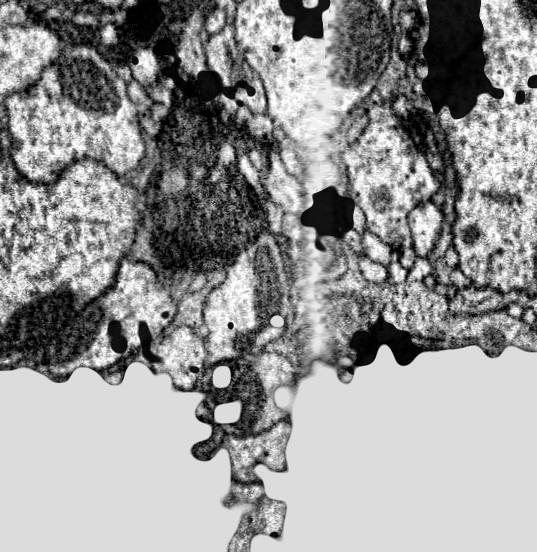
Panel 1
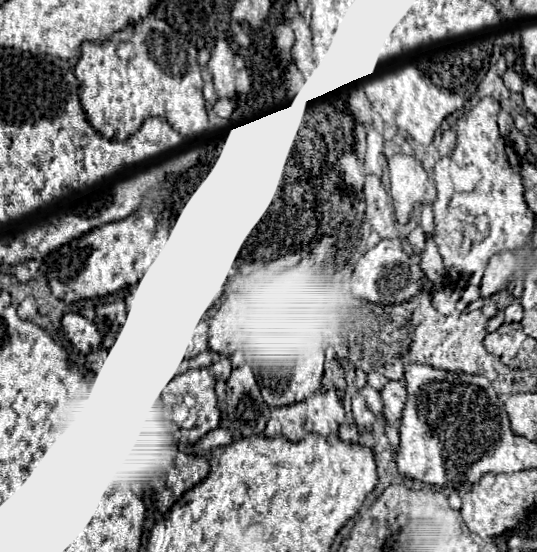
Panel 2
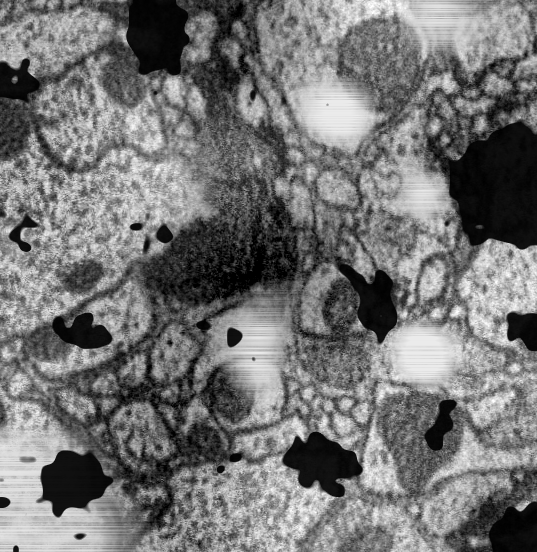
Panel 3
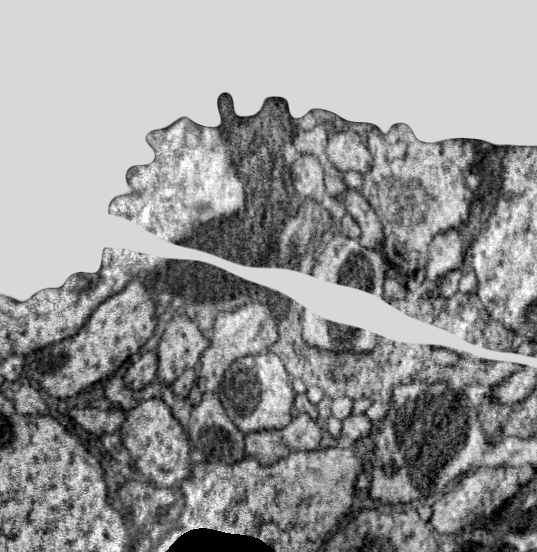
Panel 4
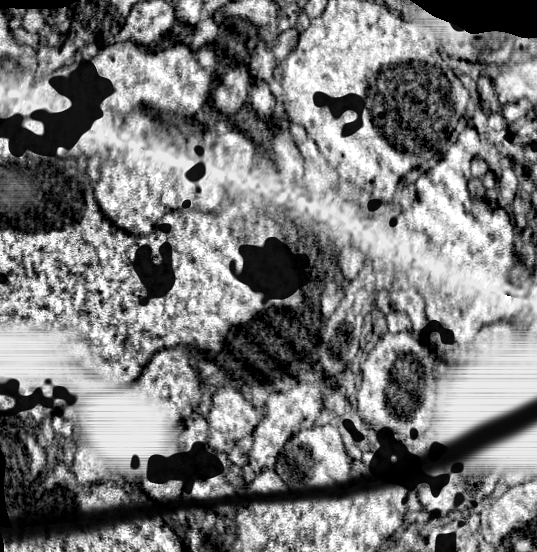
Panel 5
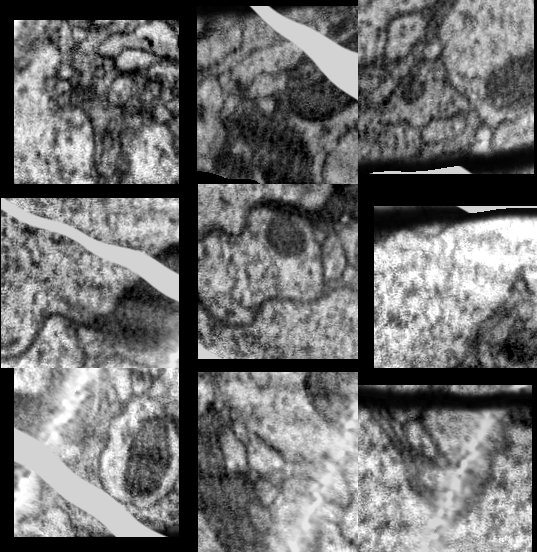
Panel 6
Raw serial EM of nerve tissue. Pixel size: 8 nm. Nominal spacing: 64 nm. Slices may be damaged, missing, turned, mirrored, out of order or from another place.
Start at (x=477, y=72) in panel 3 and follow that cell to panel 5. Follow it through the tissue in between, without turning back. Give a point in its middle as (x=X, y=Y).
(x=532, y=80)

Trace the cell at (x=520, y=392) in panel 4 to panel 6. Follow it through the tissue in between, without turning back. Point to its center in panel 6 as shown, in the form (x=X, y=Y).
(x=528, y=130)

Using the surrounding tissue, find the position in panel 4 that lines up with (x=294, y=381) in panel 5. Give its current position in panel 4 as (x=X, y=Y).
(x=240, y=308)

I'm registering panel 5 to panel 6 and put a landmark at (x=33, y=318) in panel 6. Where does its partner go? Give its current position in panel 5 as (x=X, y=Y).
(x=143, y=351)

